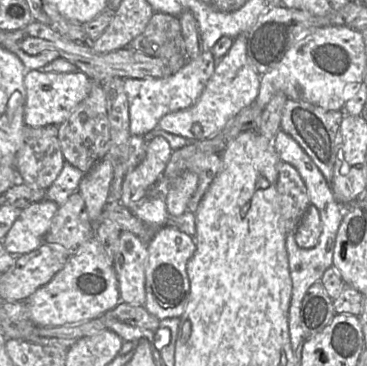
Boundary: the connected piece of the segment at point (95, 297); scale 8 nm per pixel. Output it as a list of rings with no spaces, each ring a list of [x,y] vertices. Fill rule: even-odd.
[[[96,236],[72,256],[65,266],[27,300],[32,322],[39,327],[57,327],[91,320],[113,309],[120,302],[118,279]]]

